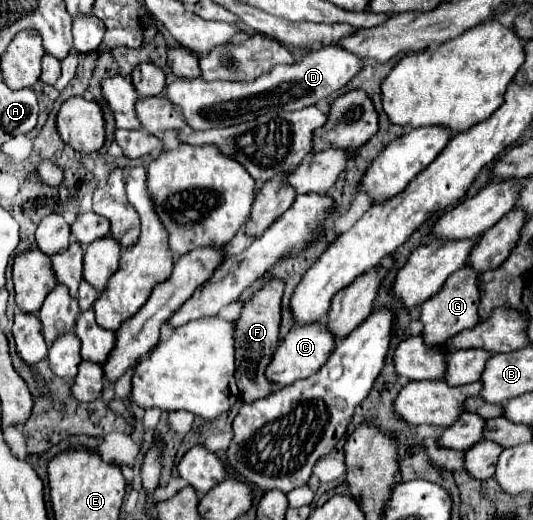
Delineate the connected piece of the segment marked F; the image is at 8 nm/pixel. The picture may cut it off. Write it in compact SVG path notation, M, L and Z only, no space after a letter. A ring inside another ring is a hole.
M272 279L258 291L242 309L236 321L236 383L242 393L242 401L256 401L258 397L268 397L274 391L274 383L266 377L266 367L278 345L280 329L280 303L282 303L284 283Z

